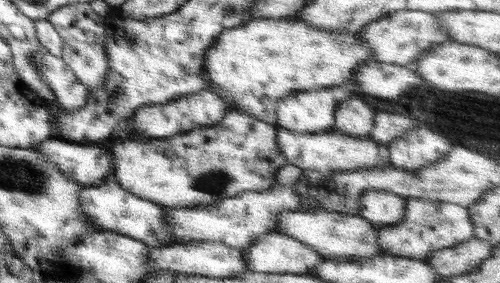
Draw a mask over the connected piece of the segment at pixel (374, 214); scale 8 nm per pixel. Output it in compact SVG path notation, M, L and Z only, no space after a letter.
M368 190L359 199L359 215L376 225L404 221L407 198L392 191Z

